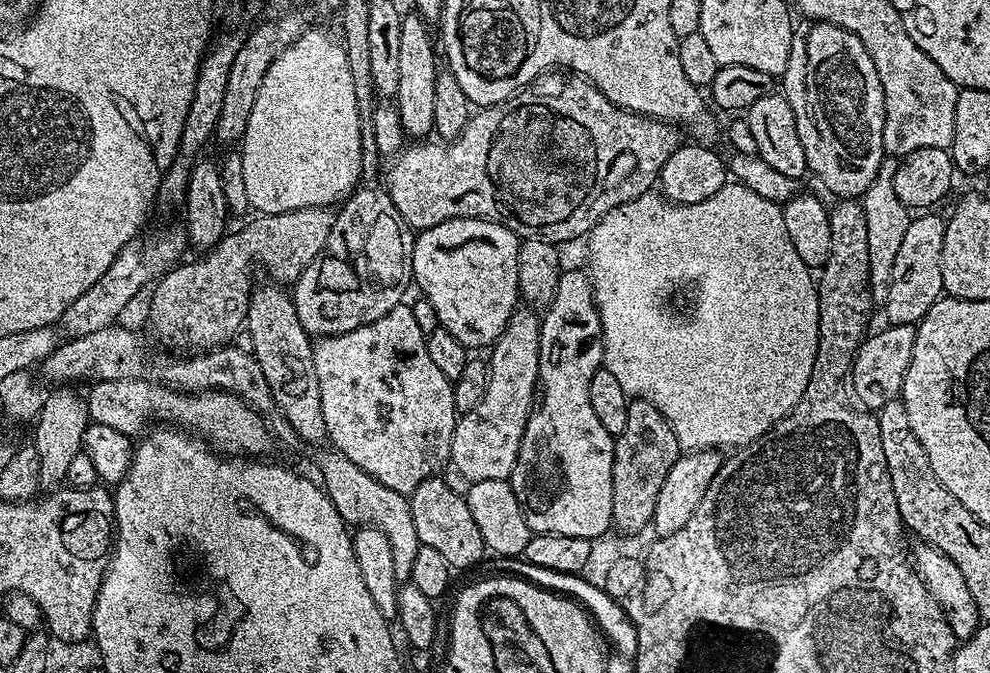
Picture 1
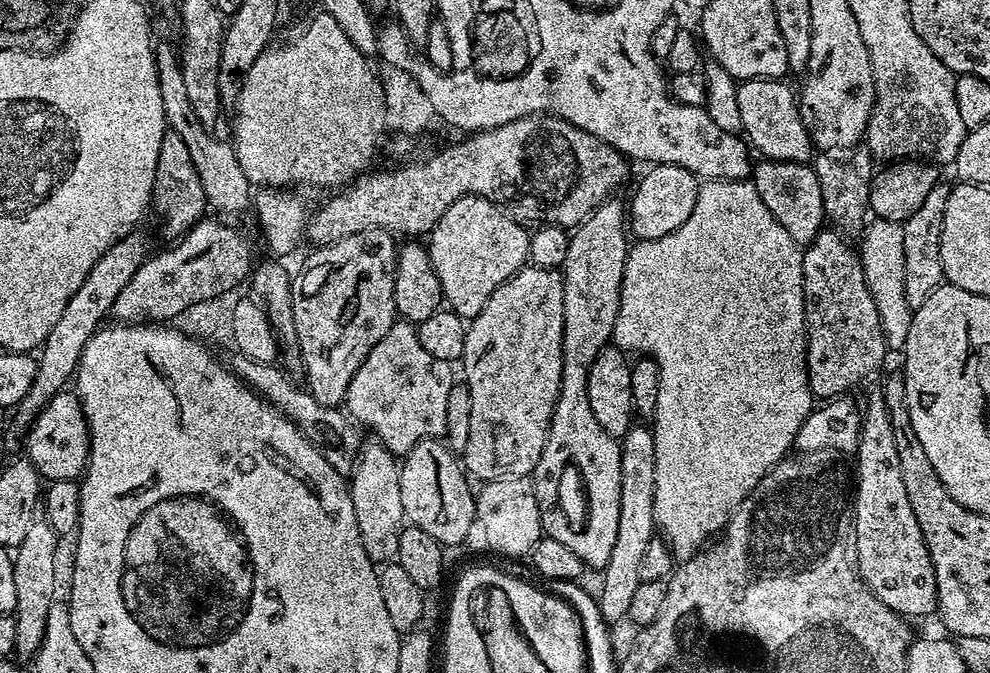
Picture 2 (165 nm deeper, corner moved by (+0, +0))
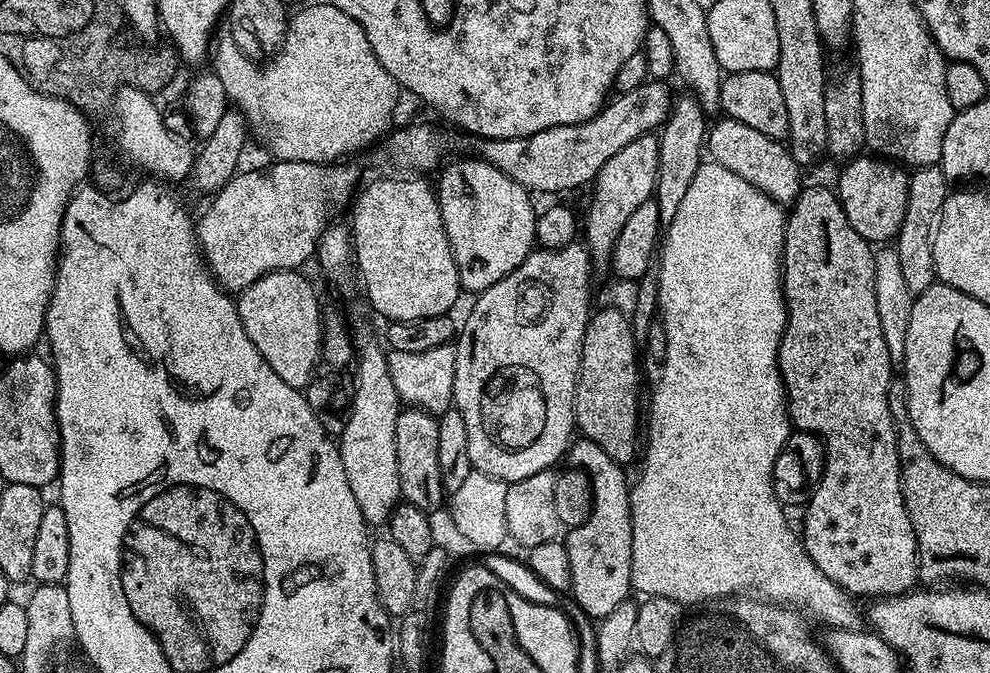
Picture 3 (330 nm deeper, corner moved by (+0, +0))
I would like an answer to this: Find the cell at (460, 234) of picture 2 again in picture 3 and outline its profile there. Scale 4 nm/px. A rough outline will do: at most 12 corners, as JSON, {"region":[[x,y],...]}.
{"region":[[485,160],[434,187],[461,289],[479,294],[537,247],[533,197]]}

